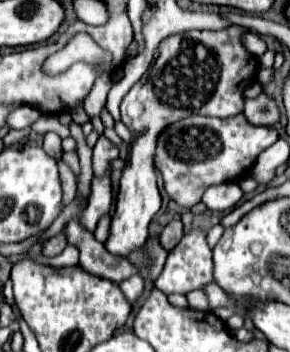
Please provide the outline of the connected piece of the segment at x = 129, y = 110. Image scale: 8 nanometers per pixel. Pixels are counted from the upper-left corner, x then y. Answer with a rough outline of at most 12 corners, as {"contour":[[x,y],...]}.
{"contour":[[245,27],[169,35],[121,101],[133,135],[105,247],[129,257],[161,207],[159,131],[233,117]]}

